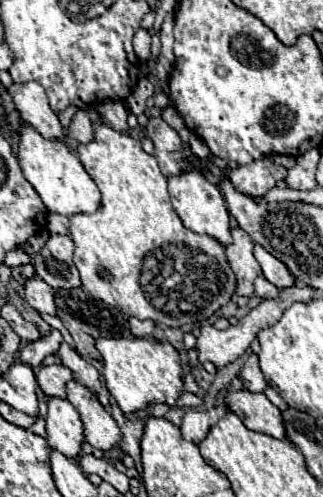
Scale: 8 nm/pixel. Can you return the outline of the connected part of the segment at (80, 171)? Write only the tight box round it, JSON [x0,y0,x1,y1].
[18,124,100,216]

